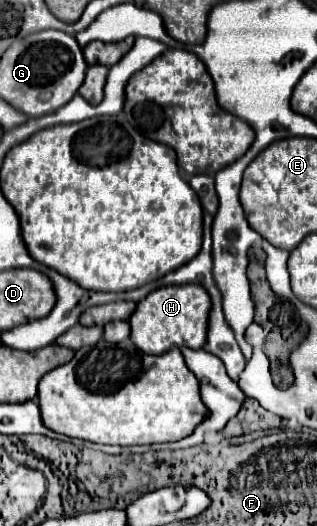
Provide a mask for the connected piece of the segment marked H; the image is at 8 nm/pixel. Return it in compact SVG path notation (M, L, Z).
M166 285L150 295L146 295L136 311L130 317L132 325L132 341L142 351L152 355L162 355L172 347L182 347L182 343L190 349L202 349L208 335L208 315L212 309L212 301L208 291L202 285Z

